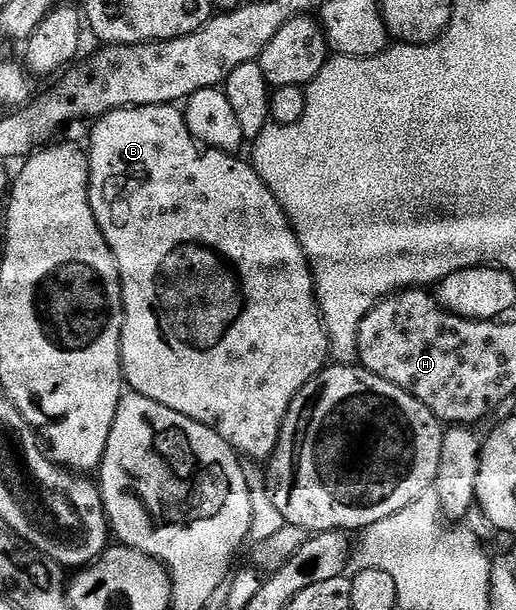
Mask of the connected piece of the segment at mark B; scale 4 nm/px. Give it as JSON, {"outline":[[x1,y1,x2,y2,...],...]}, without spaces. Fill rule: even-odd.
{"outline":[[177,106,125,107,124,109,116,109,101,116,91,127,94,128,90,131,90,147,88,146,88,158,90,160,90,204,92,205,92,213,96,217,104,237,116,257,116,265,120,269,120,281,122,282,122,344,120,345,120,353,122,354,122,378,125,386,133,394,143,395,152,401,160,401,160,405,168,405,168,409,172,409,176,413,184,413,184,417,188,417,205,427,210,427,220,437,224,437,224,441,228,441,228,445,234,448,239,456,255,461,269,460,278,444,282,422,288,413,288,405,292,405,296,393,300,393,300,389,304,389,304,385,308,385,308,381,315,379,327,366,328,360,331,358,330,338,326,332,326,322,322,320,322,311,318,308,318,294,314,288,314,275,310,272,310,263,306,260,304,249,300,245,293,227,290,226,290,218,286,215,286,210,282,208,280,201,276,201,272,189,268,189,268,185,264,185,264,181,258,176,254,166,247,162,247,160,245,163,244,160,237,159,239,157,237,154,228,151,215,151,214,148,205,145,200,146,198,140,194,138,194,134,188,129,185,114]]}

